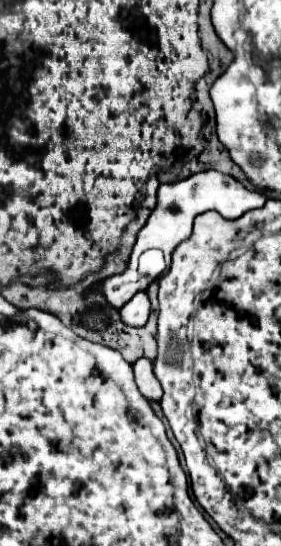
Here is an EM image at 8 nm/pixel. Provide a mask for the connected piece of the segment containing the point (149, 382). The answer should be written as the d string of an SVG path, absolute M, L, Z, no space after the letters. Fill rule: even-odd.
M145 357L137 359L133 363L133 371L135 371L135 383L139 387L139 391L149 399L149 401L159 401L163 391L161 385L157 381L157 377L153 375L153 363Z

